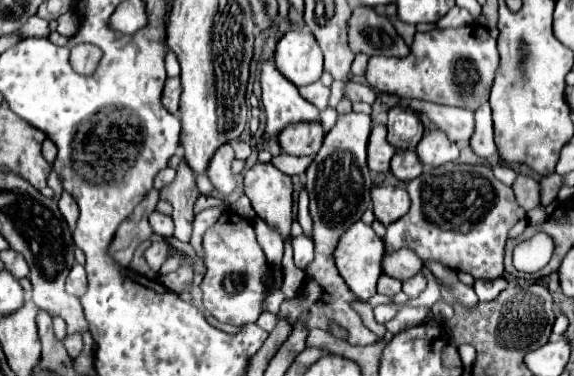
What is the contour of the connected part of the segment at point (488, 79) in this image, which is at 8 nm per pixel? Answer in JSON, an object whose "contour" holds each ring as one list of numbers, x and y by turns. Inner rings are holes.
{"contour":[[467,24,461,28,435,28,431,32,417,32,413,40,413,48,407,54,407,58,393,60,387,56,371,56,367,64,367,82,371,84,371,88,377,88,379,92,395,94,401,100,419,98,445,106,463,106,475,112,481,104,489,100,489,92,497,68,499,68,499,54,497,54,495,38,489,34,485,26]]}

